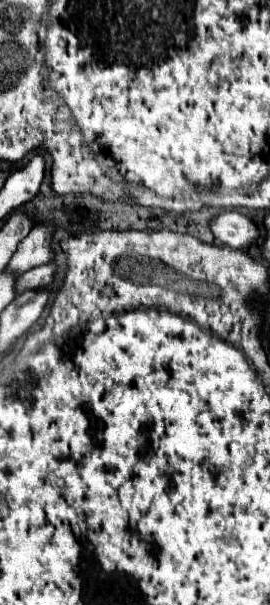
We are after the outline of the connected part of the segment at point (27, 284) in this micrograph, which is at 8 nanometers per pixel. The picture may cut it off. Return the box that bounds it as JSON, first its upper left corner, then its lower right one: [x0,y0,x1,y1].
[16,264,56,296]

